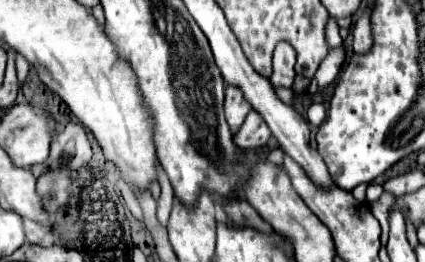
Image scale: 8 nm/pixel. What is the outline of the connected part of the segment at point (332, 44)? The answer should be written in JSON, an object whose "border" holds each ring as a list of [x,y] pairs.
{"border":[[[330,19],[326,25],[326,43],[328,43],[328,49],[336,49],[342,45],[342,37],[338,33],[338,25],[334,19]]]}

